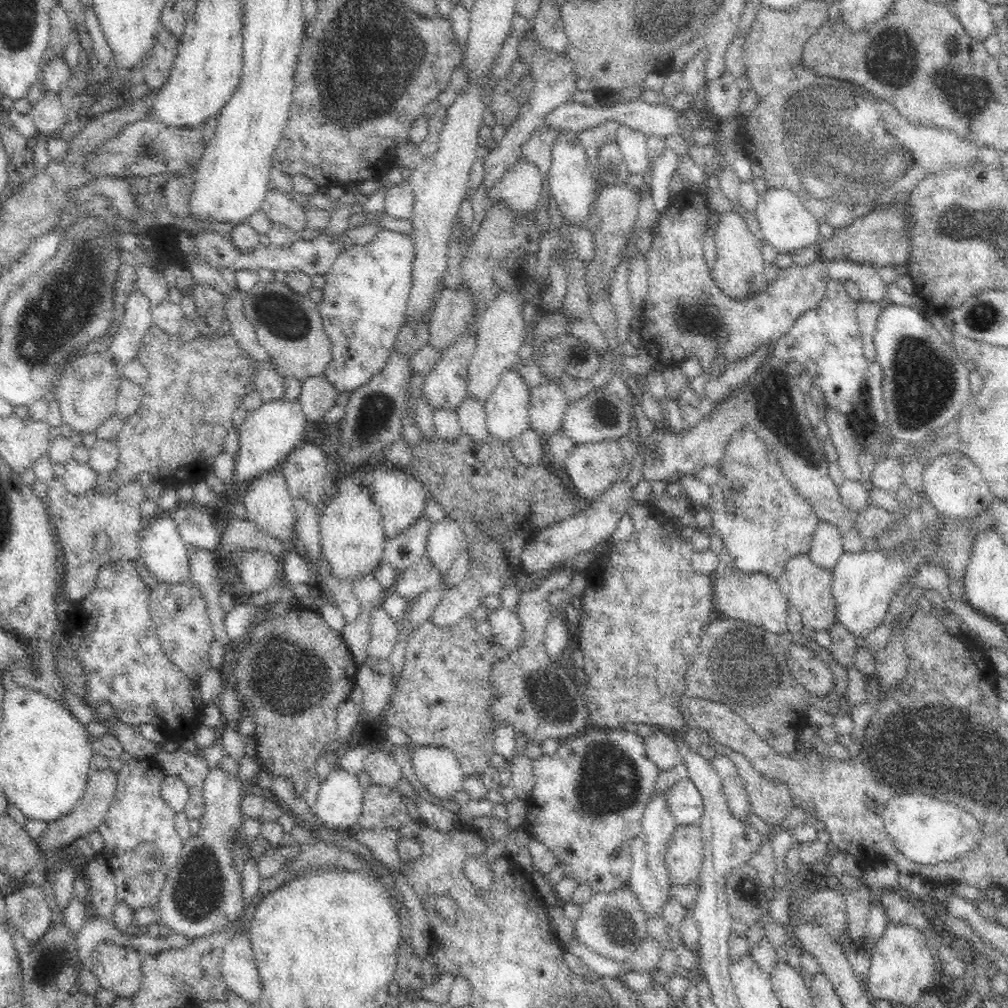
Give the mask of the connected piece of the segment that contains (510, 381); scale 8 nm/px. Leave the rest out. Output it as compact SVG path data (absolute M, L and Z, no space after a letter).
M515 368L506 370L485 402L489 434L509 444L530 428L531 387Z

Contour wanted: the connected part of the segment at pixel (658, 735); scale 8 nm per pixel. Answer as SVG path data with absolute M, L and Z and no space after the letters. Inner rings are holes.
M652 731L646 738L643 738L648 758L661 770L672 770L676 764L683 762L677 738L665 733Z

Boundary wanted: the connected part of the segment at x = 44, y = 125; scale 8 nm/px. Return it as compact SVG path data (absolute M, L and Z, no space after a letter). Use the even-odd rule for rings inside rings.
M44 92L44 96L32 106L29 112L40 134L56 134L66 122L59 93Z

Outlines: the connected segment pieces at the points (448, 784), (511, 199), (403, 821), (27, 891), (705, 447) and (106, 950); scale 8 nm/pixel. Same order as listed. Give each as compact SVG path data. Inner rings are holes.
M416 747L412 756L418 780L440 801L453 801L456 793L465 791L464 770L458 757L446 747Z
M522 155L490 192L488 206L506 201L512 211L527 213L536 206L543 185L543 174L536 162Z
M374 785L364 792L364 811L360 814L353 830L362 832L376 830L400 831L414 824L417 830L428 827L425 821L410 816L402 794L385 786Z
M24 886L5 896L5 918L12 932L22 934L31 947L48 934L54 905L47 899L42 887Z
M772 356L756 374L755 380L745 383L723 402L716 404L711 414L704 416L689 431L674 433L671 429L667 432L653 430L644 444L644 466L640 478L650 484L670 484L681 477L696 475L704 468L716 467L721 462L729 434L738 427L748 425L770 443L770 449L774 451L788 481L796 486L800 495L812 501L821 522L834 525L842 536L860 532L869 542L874 541L876 536L893 527L895 516L870 504L858 512L844 505L838 486L829 476L829 459L824 454L824 443L814 436L815 429L806 417L804 396L787 370L787 363Z
M106 941L94 950L91 958L91 970L100 990L111 992L116 998L131 998L138 992L143 955L134 948Z

